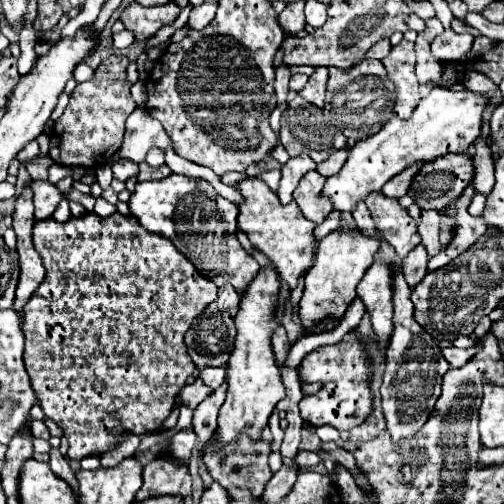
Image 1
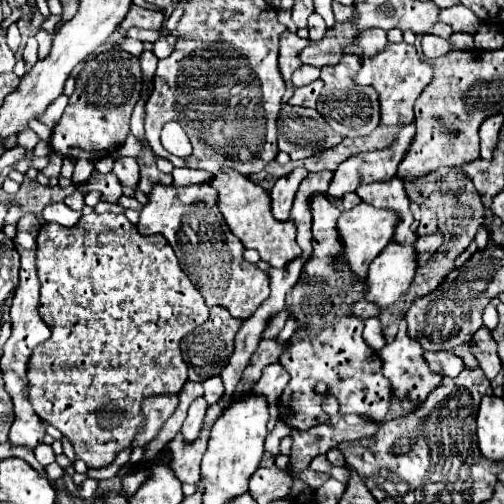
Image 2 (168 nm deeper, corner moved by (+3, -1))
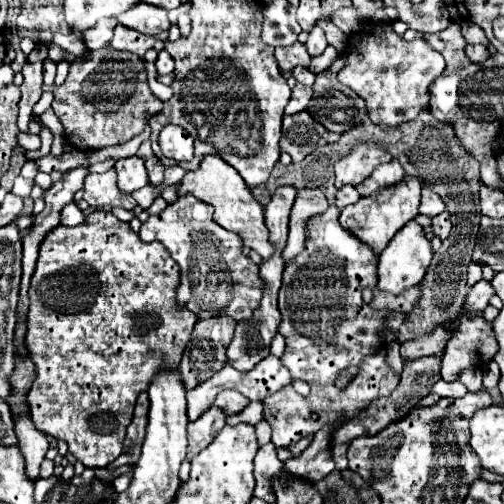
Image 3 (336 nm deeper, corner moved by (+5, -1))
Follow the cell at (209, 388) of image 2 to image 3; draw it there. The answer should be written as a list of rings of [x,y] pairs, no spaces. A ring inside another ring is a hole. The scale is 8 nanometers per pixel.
[[[223,390],[215,398],[215,406],[223,408],[227,414],[239,414],[247,404],[249,404],[249,400],[243,394],[239,394],[237,390]]]

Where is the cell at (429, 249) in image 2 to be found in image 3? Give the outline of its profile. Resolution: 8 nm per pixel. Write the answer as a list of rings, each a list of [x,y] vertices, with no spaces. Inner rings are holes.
[[[443,212],[439,216],[433,218],[433,224],[431,224],[431,232],[439,238],[439,240],[445,240],[449,236],[449,230],[451,230],[451,220],[449,220],[449,214]]]

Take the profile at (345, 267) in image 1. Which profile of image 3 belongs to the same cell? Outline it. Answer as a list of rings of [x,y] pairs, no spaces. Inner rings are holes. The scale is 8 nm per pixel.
[[[405,176],[403,184],[399,184],[399,188],[387,188],[387,202],[381,202],[377,196],[367,196],[361,198],[359,202],[347,206],[341,210],[339,222],[345,230],[349,230],[353,236],[357,236],[359,240],[363,240],[363,244],[367,244],[375,254],[381,254],[385,250],[385,246],[389,244],[389,240],[409,222],[413,220],[419,210],[419,196],[421,196],[421,184],[419,180]]]

